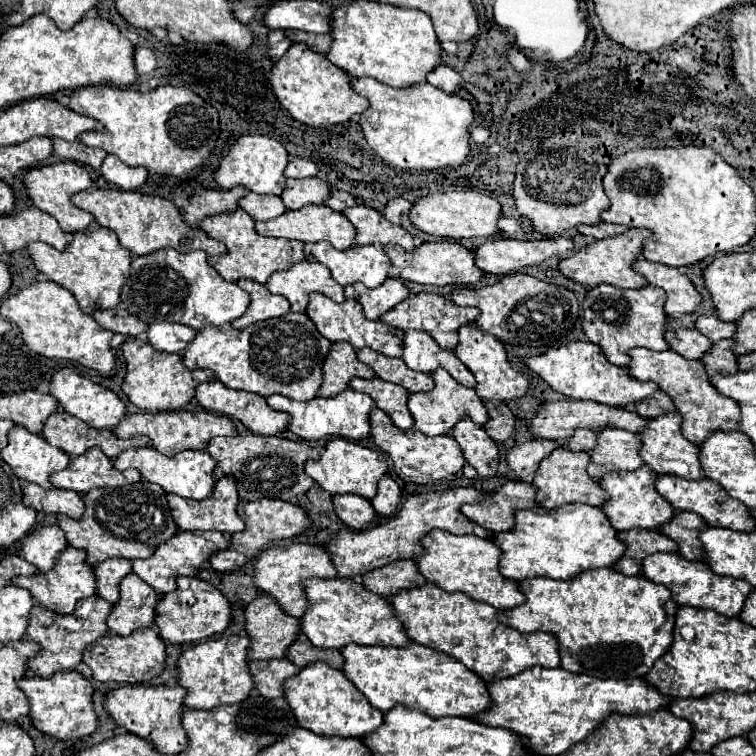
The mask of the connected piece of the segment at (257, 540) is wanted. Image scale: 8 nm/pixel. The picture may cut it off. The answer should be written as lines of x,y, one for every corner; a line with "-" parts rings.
261,497
257,501
247,501
247,503
239,503
239,515
245,521
245,531
235,533
231,537
231,545
229,549
217,553
211,557
211,567
213,569
223,569
223,571
235,571
241,569
243,565
247,565
251,559
255,559
259,555
259,551
263,551
265,545
269,545
271,541
277,539
289,539
295,537
299,533
303,533
305,529
311,527
311,519
307,515
305,509
301,509
299,505
287,503
283,499
267,499

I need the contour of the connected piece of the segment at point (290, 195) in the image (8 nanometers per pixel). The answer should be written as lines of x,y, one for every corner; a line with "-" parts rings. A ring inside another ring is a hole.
287,179
287,187
281,199
287,209
301,209
305,205
321,205
331,197
331,185
327,179

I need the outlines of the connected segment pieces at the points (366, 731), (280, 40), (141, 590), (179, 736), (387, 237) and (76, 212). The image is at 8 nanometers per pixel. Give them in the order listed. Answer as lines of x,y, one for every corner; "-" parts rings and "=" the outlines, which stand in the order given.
311,663
299,675
291,677
285,683
285,695
299,725
317,735
367,737
383,725
383,713
365,699
345,673
323,663
=
281,29
269,31
269,55
271,55
273,59
283,57
289,47
291,47
291,41
287,41
285,31
281,31
=
129,573
121,581
121,599
111,611
107,625
117,635
129,635
155,623
155,607
161,595
155,593
139,575
=
125,685
119,687
105,697
105,707
113,715
113,719
127,727
129,733
135,733
139,737
147,737
155,743
155,749
169,755
179,755
187,747
187,735
183,729
183,697
187,695
187,689
181,685
177,687
165,687
165,685
=
357,205
351,209
345,209
343,215
355,225
357,229
357,245
387,245
397,243
405,251
415,251
413,235
403,229
401,225
395,225
387,221
377,209
=
63,161
63,163
55,163
55,165
33,167
31,171
25,173
25,187
27,187
27,193
33,199
35,207
39,207
41,211
53,215
59,221
61,229
67,231
67,233
85,231
95,221
95,217
91,217
91,213
75,207
71,203
71,199
69,199
71,195
75,195
75,191
87,191
91,187
89,173
81,165
77,165
77,163

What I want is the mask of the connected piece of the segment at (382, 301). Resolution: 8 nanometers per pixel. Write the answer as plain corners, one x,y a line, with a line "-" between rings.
387,279
375,289
367,289
361,283
355,283
353,287
357,291
357,301
363,305
365,317
373,321
379,321
383,313
391,311
397,303
405,301
411,295
409,287
405,287
401,279

